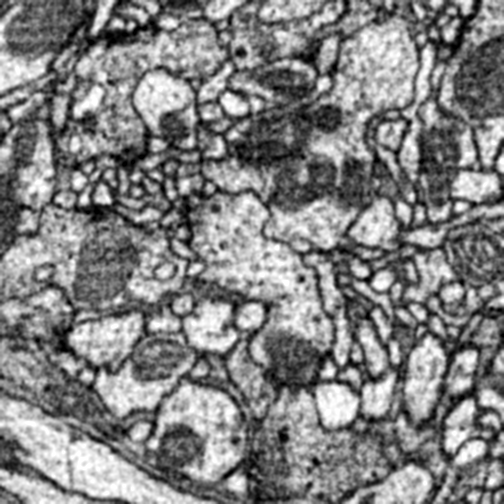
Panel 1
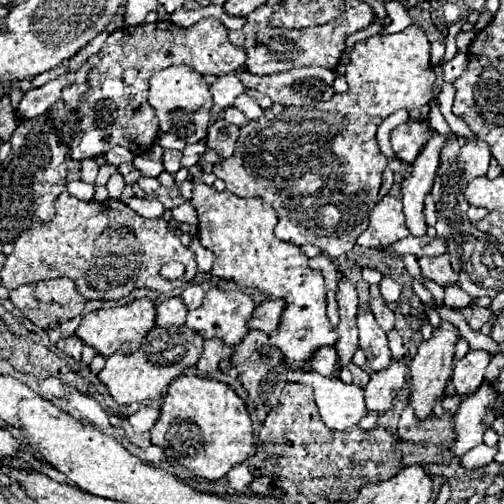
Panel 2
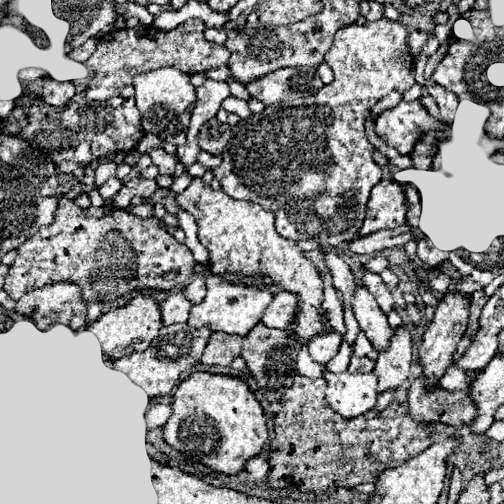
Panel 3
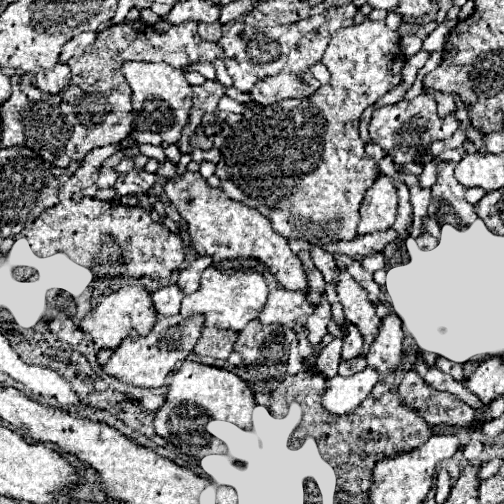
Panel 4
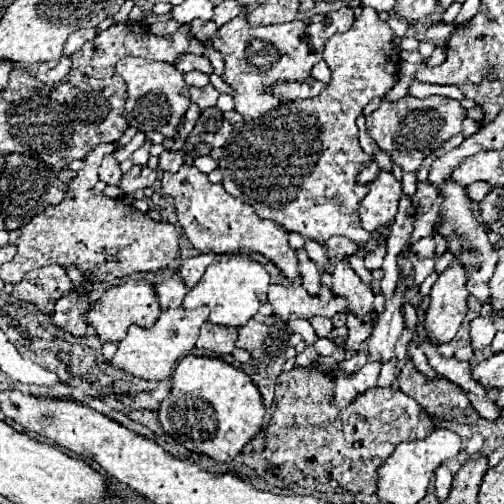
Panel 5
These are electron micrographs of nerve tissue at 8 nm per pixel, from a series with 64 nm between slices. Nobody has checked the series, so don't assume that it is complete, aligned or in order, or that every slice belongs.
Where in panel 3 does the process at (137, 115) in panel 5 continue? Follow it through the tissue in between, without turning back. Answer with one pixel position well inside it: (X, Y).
(166, 99)

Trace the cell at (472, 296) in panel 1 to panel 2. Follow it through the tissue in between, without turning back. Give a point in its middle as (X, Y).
(481, 315)

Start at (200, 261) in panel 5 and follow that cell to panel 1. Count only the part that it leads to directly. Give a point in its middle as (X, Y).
(183, 304)

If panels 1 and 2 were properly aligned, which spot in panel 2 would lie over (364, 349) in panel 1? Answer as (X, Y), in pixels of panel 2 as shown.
(369, 355)

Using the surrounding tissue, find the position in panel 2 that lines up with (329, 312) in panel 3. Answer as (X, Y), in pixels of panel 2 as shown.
(327, 318)

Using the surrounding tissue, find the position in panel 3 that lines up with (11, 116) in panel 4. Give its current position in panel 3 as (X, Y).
(15, 122)

